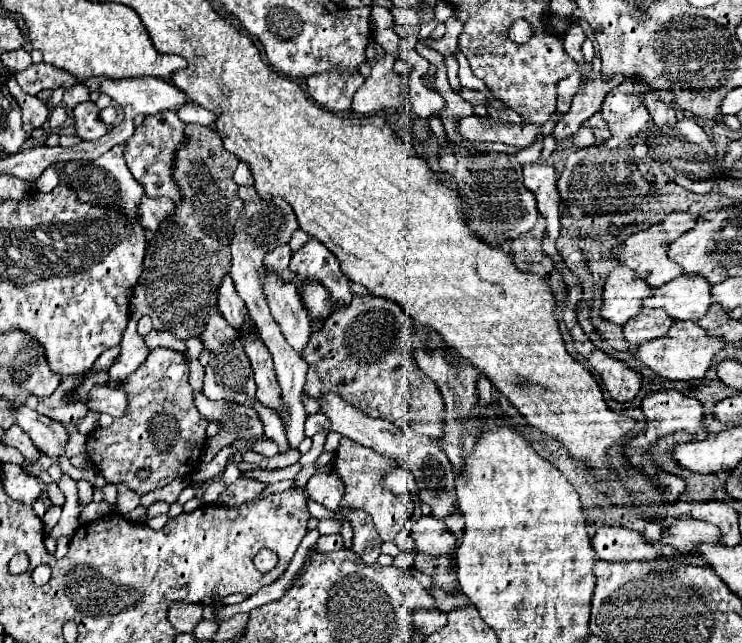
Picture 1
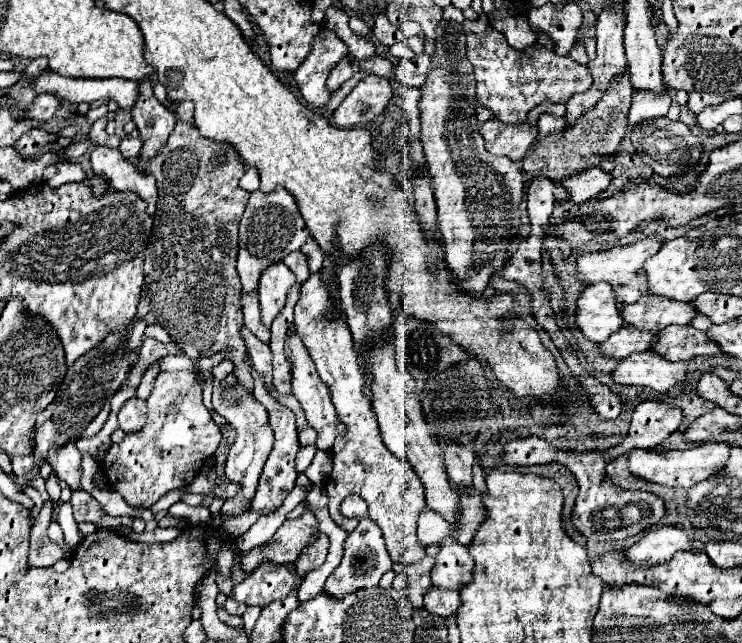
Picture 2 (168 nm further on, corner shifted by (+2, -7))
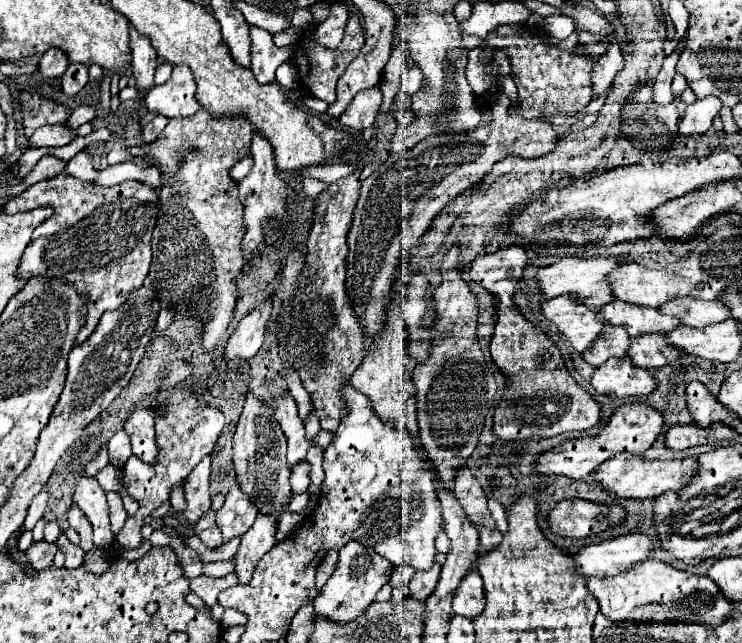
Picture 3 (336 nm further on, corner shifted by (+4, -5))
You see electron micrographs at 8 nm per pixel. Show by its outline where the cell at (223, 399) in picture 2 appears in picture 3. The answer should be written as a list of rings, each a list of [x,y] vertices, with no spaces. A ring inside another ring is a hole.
[[[235,482],[227,496],[223,506],[217,510],[217,526],[223,532],[223,542],[229,542],[233,536],[241,536],[251,528],[251,522],[255,522],[257,506],[251,502],[249,494],[241,490],[241,486]]]

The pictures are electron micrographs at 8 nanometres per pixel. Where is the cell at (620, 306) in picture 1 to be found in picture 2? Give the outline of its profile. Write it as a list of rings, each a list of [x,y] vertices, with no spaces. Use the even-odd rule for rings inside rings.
[[[593,284],[583,290],[575,302],[575,324],[591,342],[605,342],[623,326],[617,304],[613,302],[611,284]]]

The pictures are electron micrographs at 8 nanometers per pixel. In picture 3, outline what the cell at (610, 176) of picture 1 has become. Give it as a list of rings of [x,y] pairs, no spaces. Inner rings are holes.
[[[677,38],[679,44],[675,46],[675,50],[665,58],[661,72],[657,74],[657,78],[653,80],[653,102],[659,106],[667,106],[673,102],[673,94],[671,94],[671,80],[675,76],[675,64],[679,60],[681,48],[683,48],[683,38]]]

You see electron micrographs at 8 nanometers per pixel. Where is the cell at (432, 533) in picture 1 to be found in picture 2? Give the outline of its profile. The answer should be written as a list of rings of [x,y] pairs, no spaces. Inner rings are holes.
[[[447,538],[441,544],[439,554],[435,556],[433,568],[433,584],[445,590],[461,590],[461,584],[469,584],[473,576],[473,558],[467,548],[459,544],[455,538]]]

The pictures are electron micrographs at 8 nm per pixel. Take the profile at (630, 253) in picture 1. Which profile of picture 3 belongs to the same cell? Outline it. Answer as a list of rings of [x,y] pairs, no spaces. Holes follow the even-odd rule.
[[[567,256],[567,258],[561,258],[559,262],[551,264],[551,266],[545,266],[545,268],[539,268],[537,272],[537,280],[541,284],[541,290],[545,294],[545,298],[555,298],[559,294],[575,294],[579,298],[579,302],[587,304],[591,310],[599,310],[601,306],[609,304],[615,300],[615,294],[611,290],[611,284],[607,280],[609,272],[613,272],[615,268],[627,264],[629,260],[619,256],[619,258],[575,258],[575,256]]]

